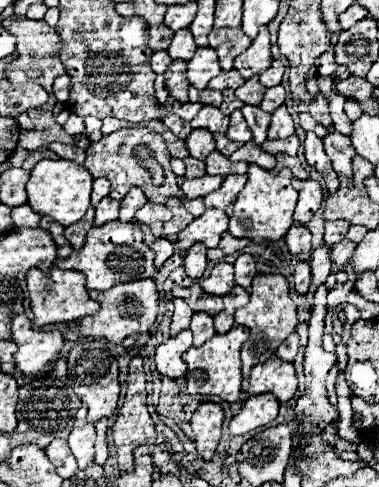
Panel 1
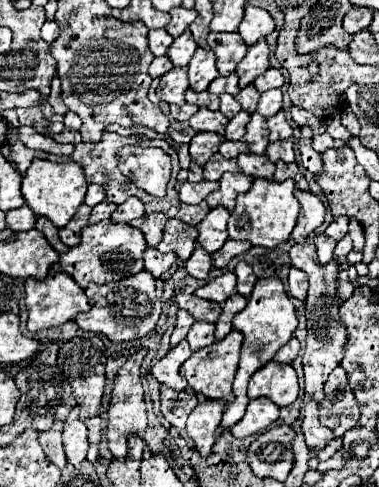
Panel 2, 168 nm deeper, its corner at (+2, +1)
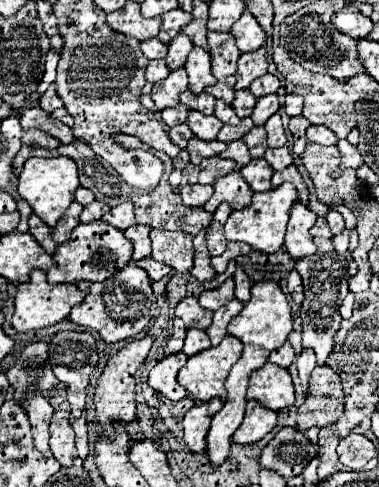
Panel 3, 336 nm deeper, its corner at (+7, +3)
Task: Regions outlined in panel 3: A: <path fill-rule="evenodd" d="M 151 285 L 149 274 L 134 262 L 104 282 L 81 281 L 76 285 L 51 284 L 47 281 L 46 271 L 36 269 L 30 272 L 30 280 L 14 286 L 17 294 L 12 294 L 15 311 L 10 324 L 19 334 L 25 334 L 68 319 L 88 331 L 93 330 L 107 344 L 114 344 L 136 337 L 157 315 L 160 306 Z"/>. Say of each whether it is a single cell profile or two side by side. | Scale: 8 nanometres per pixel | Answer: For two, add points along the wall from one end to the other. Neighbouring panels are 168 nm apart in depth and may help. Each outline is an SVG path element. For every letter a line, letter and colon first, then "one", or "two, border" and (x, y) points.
A: two, border (76, 284), (84, 293), (84, 298), (70, 310), (68, 318)

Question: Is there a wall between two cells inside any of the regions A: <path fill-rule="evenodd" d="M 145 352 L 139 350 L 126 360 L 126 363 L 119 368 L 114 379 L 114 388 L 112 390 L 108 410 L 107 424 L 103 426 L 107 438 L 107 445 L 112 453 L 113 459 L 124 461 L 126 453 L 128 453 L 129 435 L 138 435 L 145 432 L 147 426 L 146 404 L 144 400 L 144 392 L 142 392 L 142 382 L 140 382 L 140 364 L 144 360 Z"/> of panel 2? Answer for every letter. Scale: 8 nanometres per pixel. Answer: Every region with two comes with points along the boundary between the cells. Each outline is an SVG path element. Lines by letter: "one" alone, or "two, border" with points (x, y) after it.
A: one

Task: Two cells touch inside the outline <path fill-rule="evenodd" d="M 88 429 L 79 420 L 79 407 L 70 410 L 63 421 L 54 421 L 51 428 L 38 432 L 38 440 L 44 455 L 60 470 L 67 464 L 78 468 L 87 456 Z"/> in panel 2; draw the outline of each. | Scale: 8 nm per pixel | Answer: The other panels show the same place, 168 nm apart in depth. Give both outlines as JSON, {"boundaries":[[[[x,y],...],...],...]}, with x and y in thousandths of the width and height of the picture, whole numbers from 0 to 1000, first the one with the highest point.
{"boundaries":[[[[201,832],[166,862],[164,908],[174,943],[190,959],[206,961],[230,936],[235,908],[232,881],[208,862],[208,836]]],[[[142,864],[135,879],[100,887],[100,903],[113,920],[116,934],[158,965],[169,963],[177,949],[164,908],[166,864]]]]}

